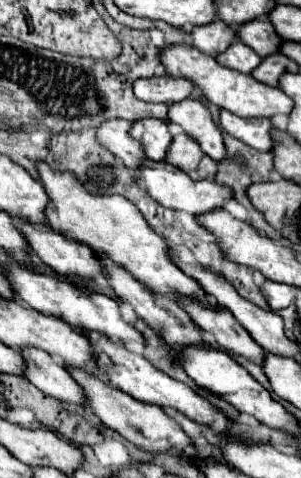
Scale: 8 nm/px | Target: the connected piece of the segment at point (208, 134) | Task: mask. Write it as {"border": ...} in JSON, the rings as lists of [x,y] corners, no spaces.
{"border":[[[187,97],[179,103],[171,103],[167,119],[169,123],[177,123],[185,135],[195,139],[211,159],[221,161],[225,157],[221,131],[201,101]]]}

